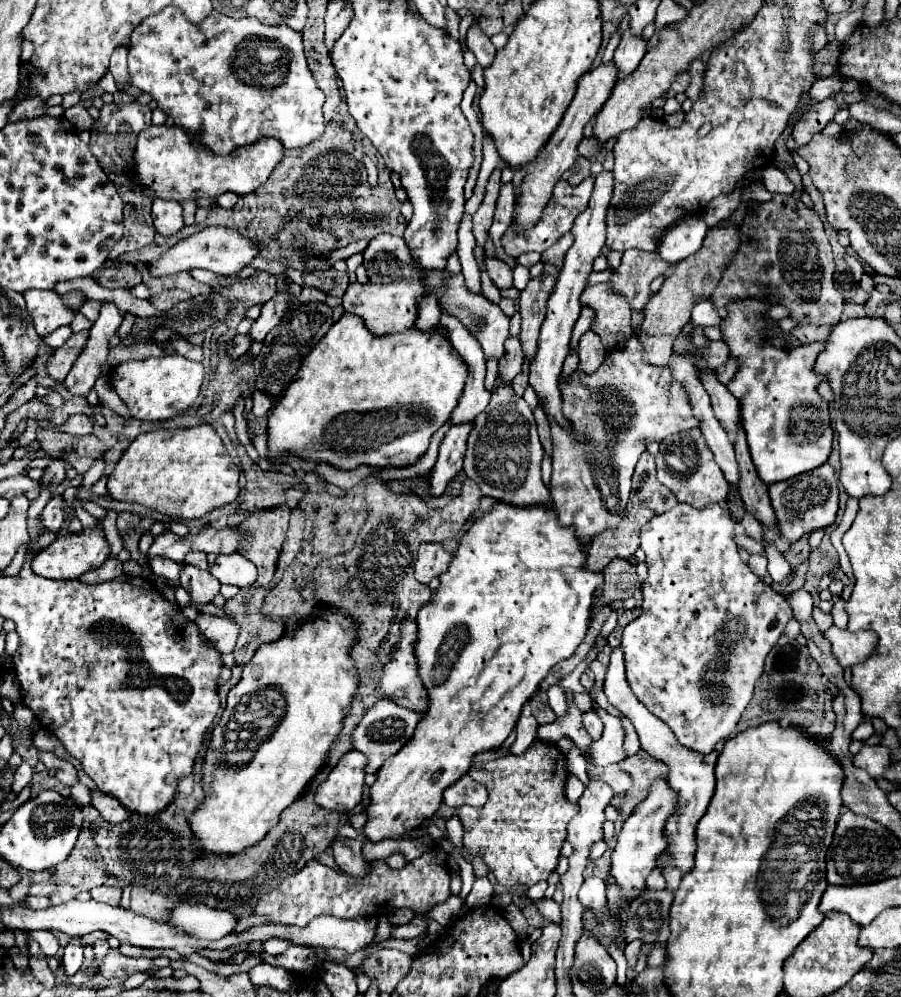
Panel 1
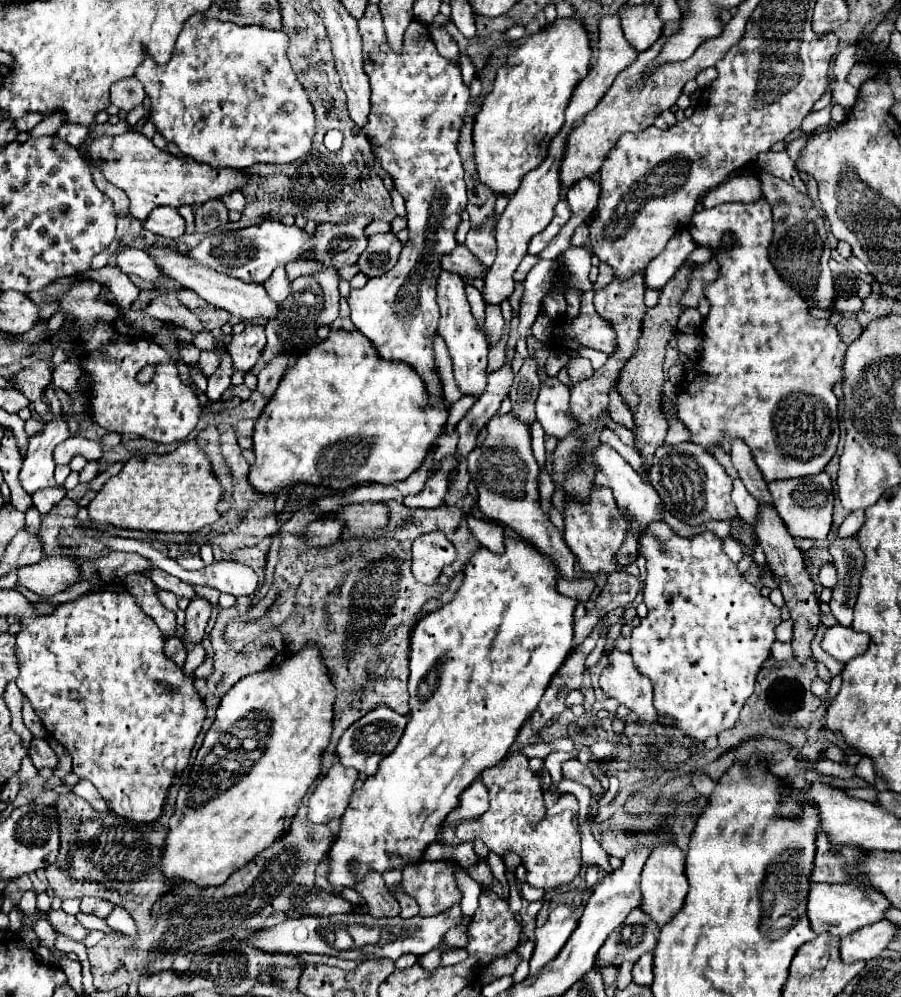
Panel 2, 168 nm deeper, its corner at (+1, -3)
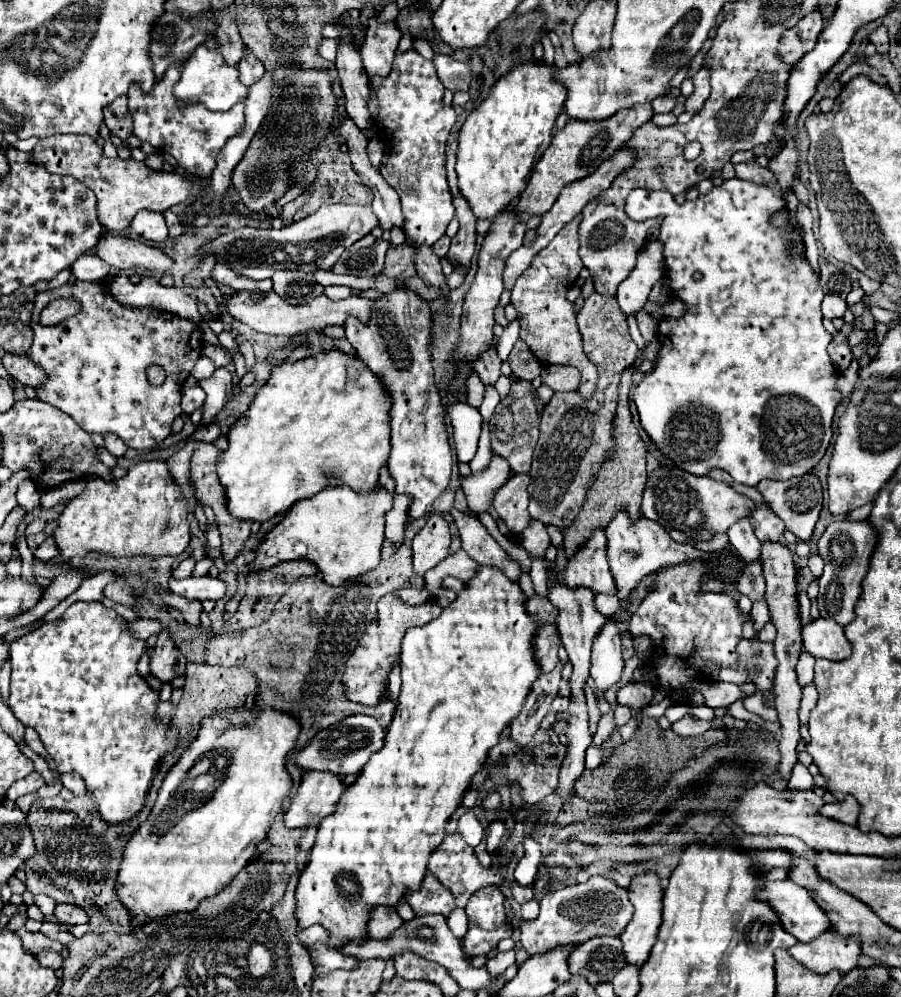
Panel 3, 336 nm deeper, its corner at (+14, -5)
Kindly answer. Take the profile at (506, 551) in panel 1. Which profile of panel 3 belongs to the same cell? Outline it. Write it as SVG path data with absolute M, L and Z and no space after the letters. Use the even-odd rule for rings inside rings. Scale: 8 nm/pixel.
M480 566L476 578L472 578L466 584L466 588L462 592L458 592L458 598L450 606L446 606L436 620L432 620L424 626L406 630L406 636L402 640L402 656L400 656L402 692L400 692L400 700L398 700L394 720L388 726L388 732L386 732L386 738L384 738L384 748L380 748L368 760L368 764L362 768L358 780L350 788L346 788L346 792L342 794L342 798L338 802L336 812L332 816L326 816L326 820L320 822L314 848L310 850L310 864L300 874L300 880L298 880L298 886L296 886L296 912L294 912L294 916L298 920L298 930L304 930L312 924L320 924L328 932L328 946L324 942L316 942L316 944L306 948L310 952L310 960L314 964L314 976L322 978L322 976L330 974L332 970L354 970L354 968L358 968L358 960L342 954L340 948L350 944L350 942L362 944L368 938L368 920L370 920L370 914L376 906L398 906L400 902L404 902L404 894L408 890L418 890L420 888L420 884L426 876L426 860L430 858L430 852L434 848L438 848L438 844L446 836L446 822L450 820L450 816L458 808L464 792L468 790L472 774L478 772L478 768L484 764L484 760L488 756L488 750L498 744L498 738L500 738L502 730L522 710L522 704L524 704L524 700L530 692L530 686L540 674L538 662L534 660L534 652L532 652L532 638L534 638L534 632L536 632L538 624L534 624L534 620L530 620L524 602L526 602L524 592L520 590L520 586L516 582L508 580L498 568L482 568Z

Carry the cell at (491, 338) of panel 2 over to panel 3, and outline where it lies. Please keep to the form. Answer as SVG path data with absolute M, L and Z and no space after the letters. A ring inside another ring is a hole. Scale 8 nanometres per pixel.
M484 352L480 356L480 360L474 362L474 368L482 380L482 384L486 386L494 386L496 380L500 378L500 358L496 352Z

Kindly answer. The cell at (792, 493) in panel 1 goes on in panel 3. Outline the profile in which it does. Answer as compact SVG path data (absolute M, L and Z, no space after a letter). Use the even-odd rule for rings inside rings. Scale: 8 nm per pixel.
M804 474L800 478L790 478L784 482L762 480L758 484L758 490L770 502L772 512L786 524L788 530L792 530L800 540L810 540L818 514L822 510L822 486L814 474Z

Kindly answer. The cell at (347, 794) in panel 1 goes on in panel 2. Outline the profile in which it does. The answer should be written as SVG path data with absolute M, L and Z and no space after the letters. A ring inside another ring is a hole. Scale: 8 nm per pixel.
M335 764L309 798L309 820L321 824L333 818L341 818L351 794L355 792L357 776L359 774L355 770Z

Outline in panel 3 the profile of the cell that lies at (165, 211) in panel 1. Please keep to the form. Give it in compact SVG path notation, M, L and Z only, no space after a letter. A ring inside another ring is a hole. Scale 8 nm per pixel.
M142 210L134 216L132 220L132 230L142 236L144 240L154 240L154 242L164 242L168 238L168 226L164 222L162 214L154 214L150 210Z

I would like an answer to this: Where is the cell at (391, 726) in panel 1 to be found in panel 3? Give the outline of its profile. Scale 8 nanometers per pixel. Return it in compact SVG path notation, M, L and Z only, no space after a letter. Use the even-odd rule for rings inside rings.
M348 716L330 728L320 730L304 750L294 756L294 764L302 770L320 770L332 774L358 774L374 752L384 744L384 730L370 716Z

